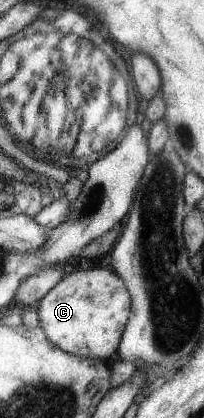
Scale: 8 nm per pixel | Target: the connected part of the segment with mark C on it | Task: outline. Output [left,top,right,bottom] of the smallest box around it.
[37,268,130,362]

